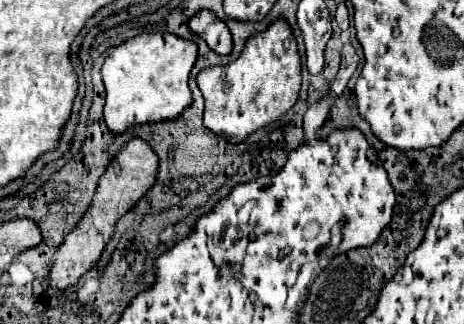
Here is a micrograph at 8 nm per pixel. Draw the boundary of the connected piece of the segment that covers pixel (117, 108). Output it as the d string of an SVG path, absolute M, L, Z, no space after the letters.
M140 34L116 48L108 50L106 62L102 66L102 78L106 86L106 104L104 104L104 120L112 134L122 134L132 126L162 122L178 118L190 104L192 92L188 88L188 76L198 56L198 46L192 40L180 40L174 34Z

